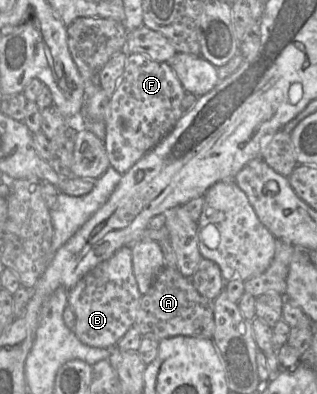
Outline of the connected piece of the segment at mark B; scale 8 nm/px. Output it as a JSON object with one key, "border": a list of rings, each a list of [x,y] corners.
{"border":[[[124,246],[68,291],[68,306],[76,316],[76,337],[91,347],[111,349],[116,346],[135,324],[141,296],[133,272],[131,246]]]}

